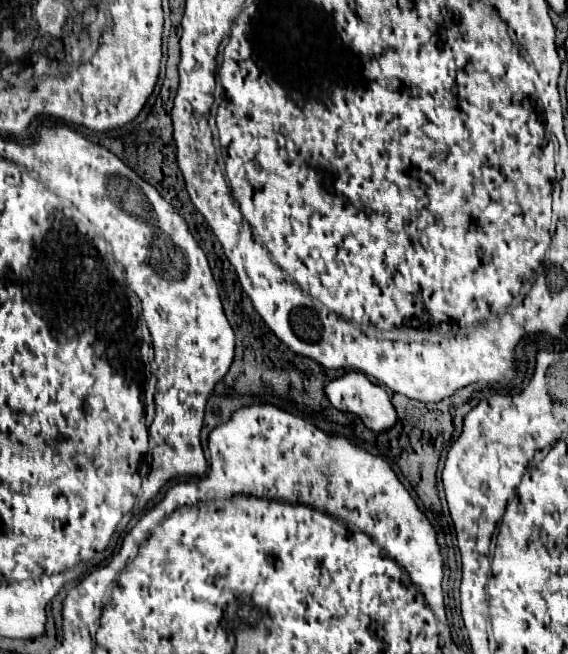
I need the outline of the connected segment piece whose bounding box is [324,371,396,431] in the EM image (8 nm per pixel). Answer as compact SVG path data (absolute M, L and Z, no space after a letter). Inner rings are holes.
M350 371L324 385L328 401L340 409L360 415L368 429L384 431L396 423L396 411L386 391L366 379L366 375Z

